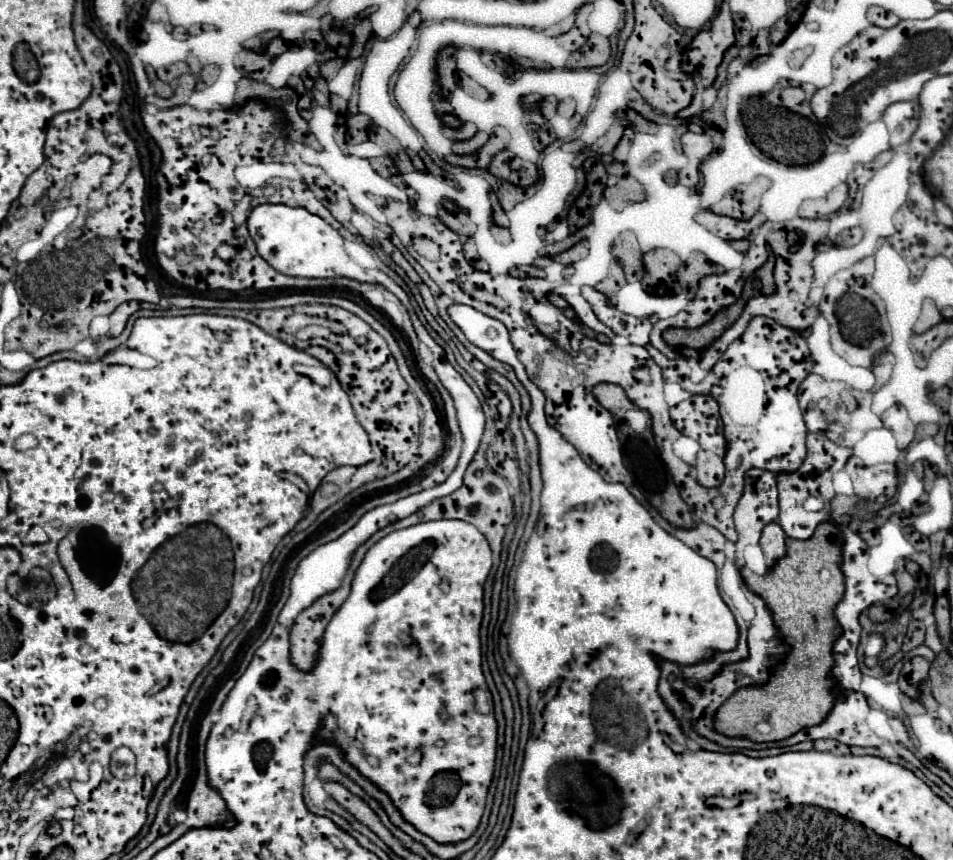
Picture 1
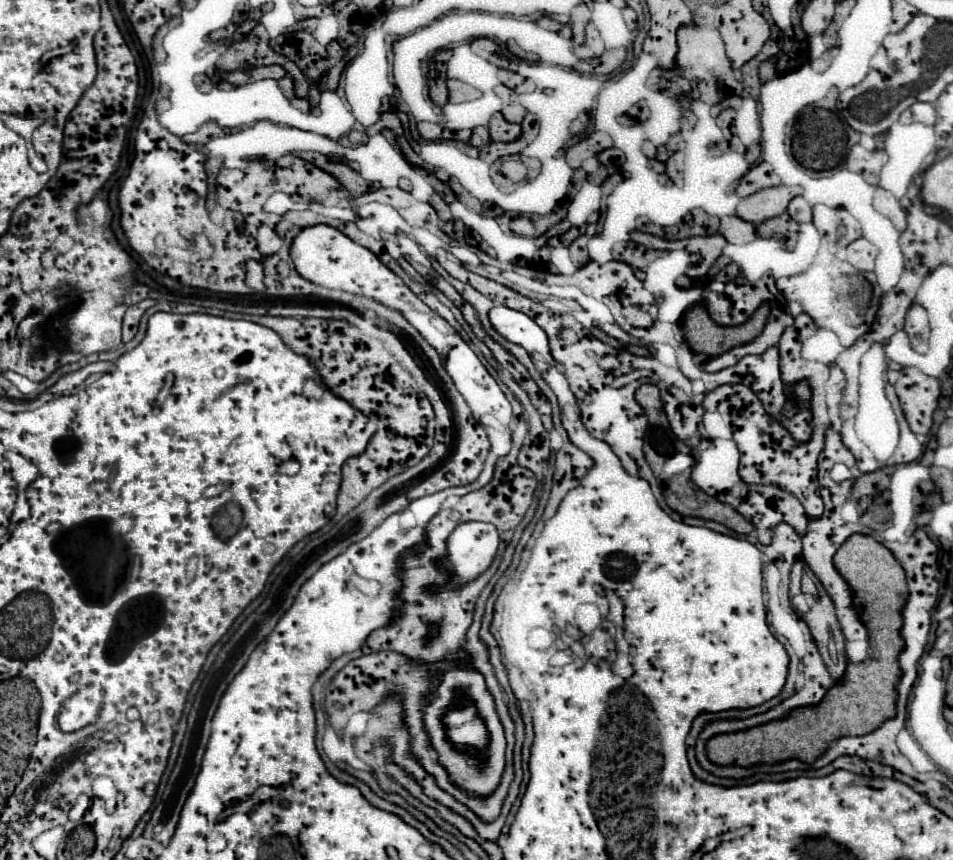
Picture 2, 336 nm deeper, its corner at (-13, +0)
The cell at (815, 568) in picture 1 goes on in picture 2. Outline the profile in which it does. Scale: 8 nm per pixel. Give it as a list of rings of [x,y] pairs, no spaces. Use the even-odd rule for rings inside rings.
[[[853,534],[835,554],[835,568],[841,572],[841,576],[849,582],[849,586],[855,590],[855,602],[863,606],[863,622],[869,628],[869,700],[865,700],[865,660],[861,664],[849,664],[847,672],[841,682],[837,682],[825,696],[829,696],[829,704],[825,708],[797,708],[791,712],[787,720],[775,720],[757,728],[751,728],[747,732],[733,732],[733,734],[719,734],[707,742],[707,756],[713,764],[721,766],[753,766],[753,764],[777,764],[785,760],[801,760],[801,762],[815,762],[829,746],[831,740],[837,740],[837,736],[861,736],[861,732],[869,734],[875,728],[881,726],[881,722],[889,720],[895,714],[895,702],[897,702],[897,682],[901,678],[901,668],[897,664],[897,656],[901,654],[901,648],[905,648],[905,642],[901,640],[901,608],[905,604],[907,582],[905,582],[905,570],[895,560],[895,556],[885,548],[881,542],[877,542],[871,536]]]

